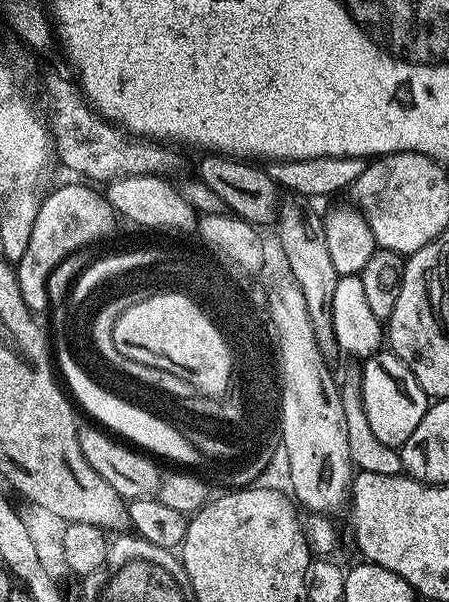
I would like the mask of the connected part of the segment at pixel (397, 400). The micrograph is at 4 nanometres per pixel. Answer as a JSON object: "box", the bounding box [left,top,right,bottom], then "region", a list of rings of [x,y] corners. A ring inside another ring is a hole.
{"box":[360,350,430,450],"region":[[[391,350],[375,352],[363,361],[360,385],[366,418],[370,418],[370,430],[374,430],[374,435],[386,442],[386,446],[399,450],[406,438],[414,434],[418,422],[422,422],[430,403],[429,396],[424,393],[422,386],[418,386],[418,378],[410,374],[407,366]]]}

